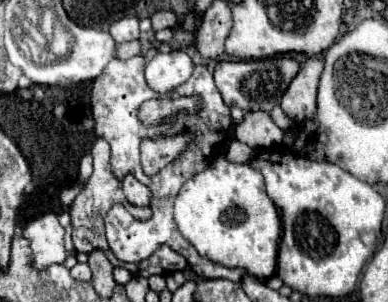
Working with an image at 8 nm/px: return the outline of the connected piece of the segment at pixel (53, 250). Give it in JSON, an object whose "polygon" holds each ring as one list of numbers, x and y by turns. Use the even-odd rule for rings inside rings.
{"polygon":[[45,214,23,228,23,236,31,242,31,266,45,270,51,264,63,264,67,252,63,248,63,228,57,216]]}

